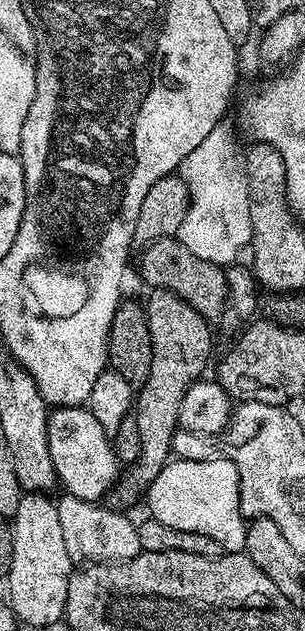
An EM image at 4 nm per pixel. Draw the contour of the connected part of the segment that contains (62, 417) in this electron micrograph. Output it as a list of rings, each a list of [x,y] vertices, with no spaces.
[[[85,406],[56,407],[49,412],[46,428],[48,453],[58,474],[58,483],[66,486],[65,494],[75,495],[89,503],[101,500],[101,495],[105,491],[107,494],[120,478],[120,461],[114,455],[113,442],[106,431],[100,429],[100,421],[96,421]]]

